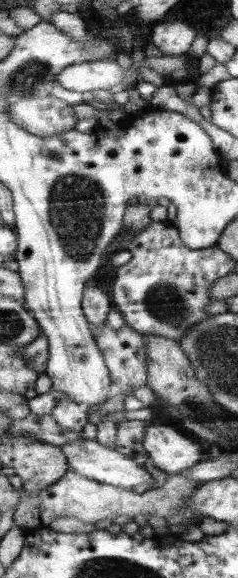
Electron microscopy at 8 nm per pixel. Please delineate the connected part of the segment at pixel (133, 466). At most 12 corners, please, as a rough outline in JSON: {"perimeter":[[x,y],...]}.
{"perimeter":[[91,439],[64,445],[75,472],[125,490],[154,485],[144,466]]}

